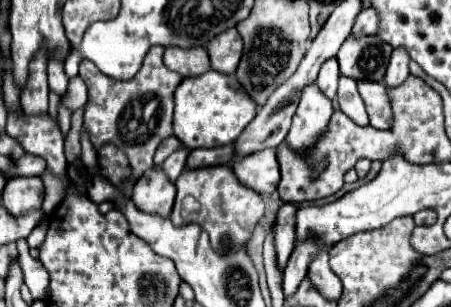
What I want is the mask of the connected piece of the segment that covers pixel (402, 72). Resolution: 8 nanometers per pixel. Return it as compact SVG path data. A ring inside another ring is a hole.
M398 48L392 52L392 58L390 58L390 64L388 64L388 70L386 70L386 76L384 76L384 84L388 88L394 88L394 86L400 86L406 78L408 78L408 54L404 52L404 48Z

